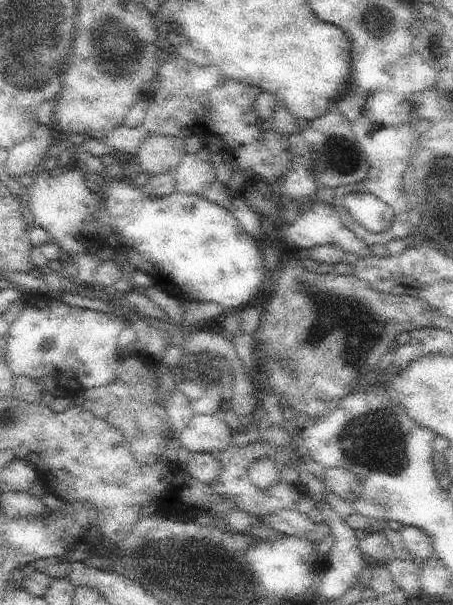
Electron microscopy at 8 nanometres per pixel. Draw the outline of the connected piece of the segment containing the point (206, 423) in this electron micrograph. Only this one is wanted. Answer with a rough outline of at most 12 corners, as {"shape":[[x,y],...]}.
{"shape":[[195,415],[176,437],[191,453],[219,455],[232,444],[222,415]]}

